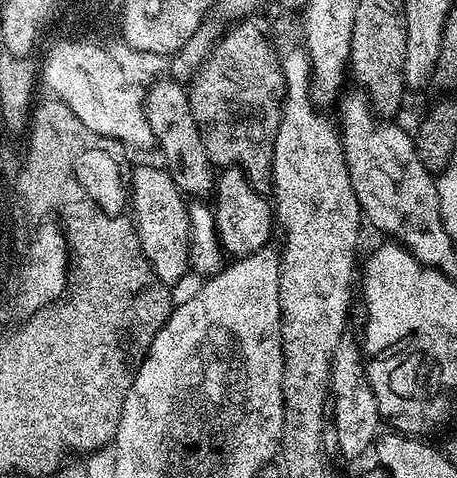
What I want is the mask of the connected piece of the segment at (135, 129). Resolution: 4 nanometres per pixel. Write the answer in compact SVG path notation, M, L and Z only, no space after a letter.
M58 43L40 63L40 83L60 100L92 133L115 139L127 149L146 151L155 146L146 116L146 92L108 52L94 43Z

